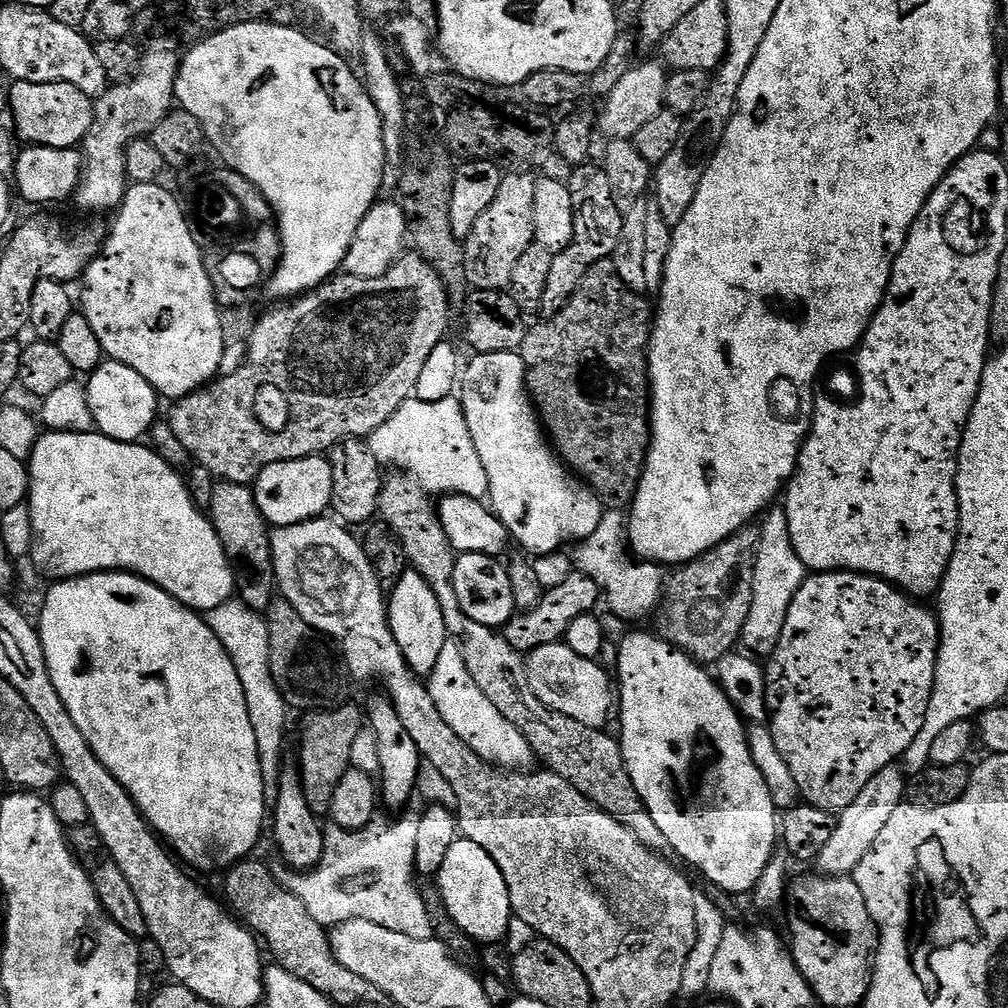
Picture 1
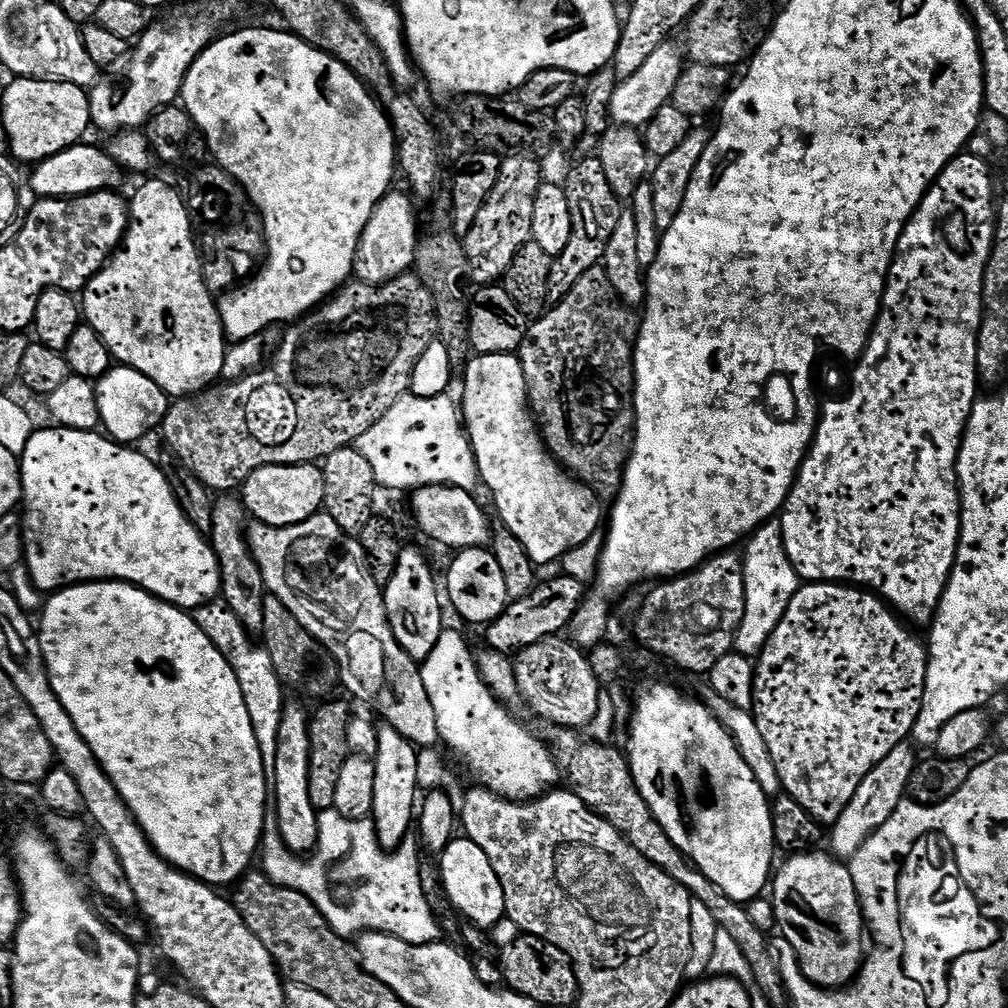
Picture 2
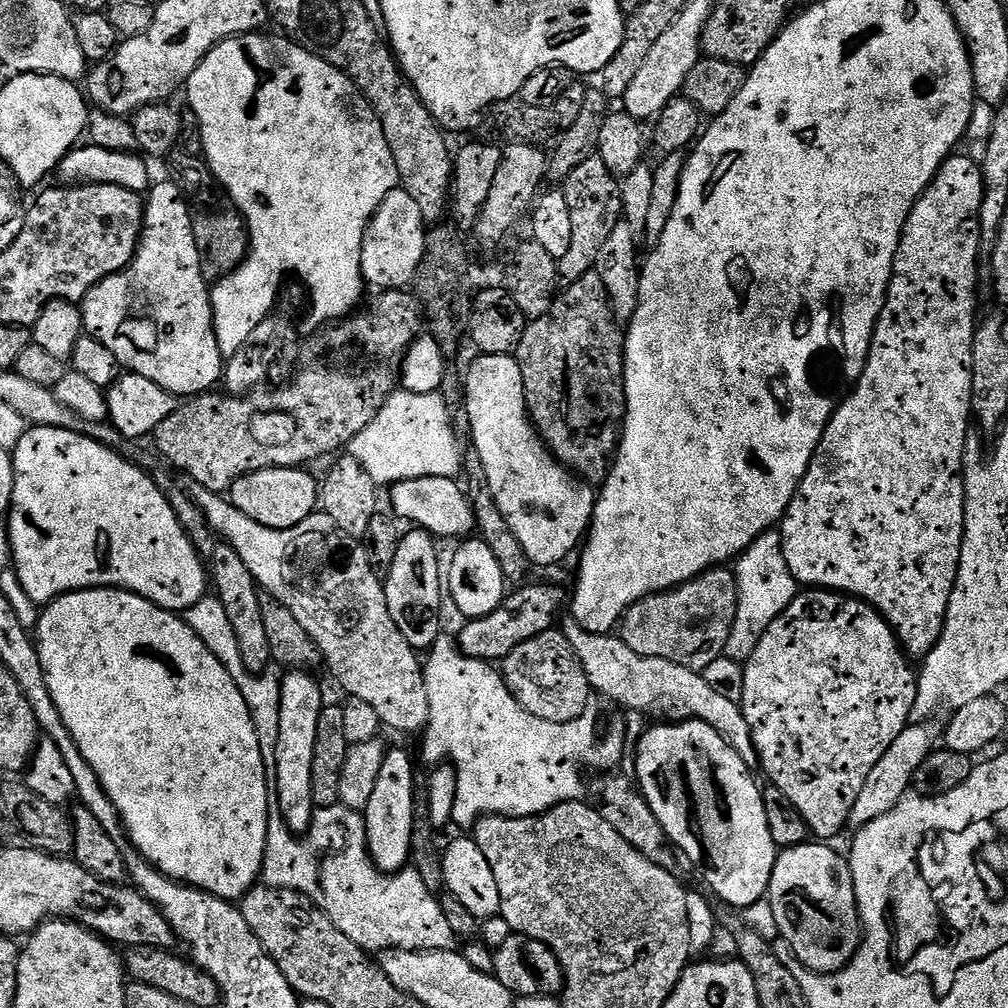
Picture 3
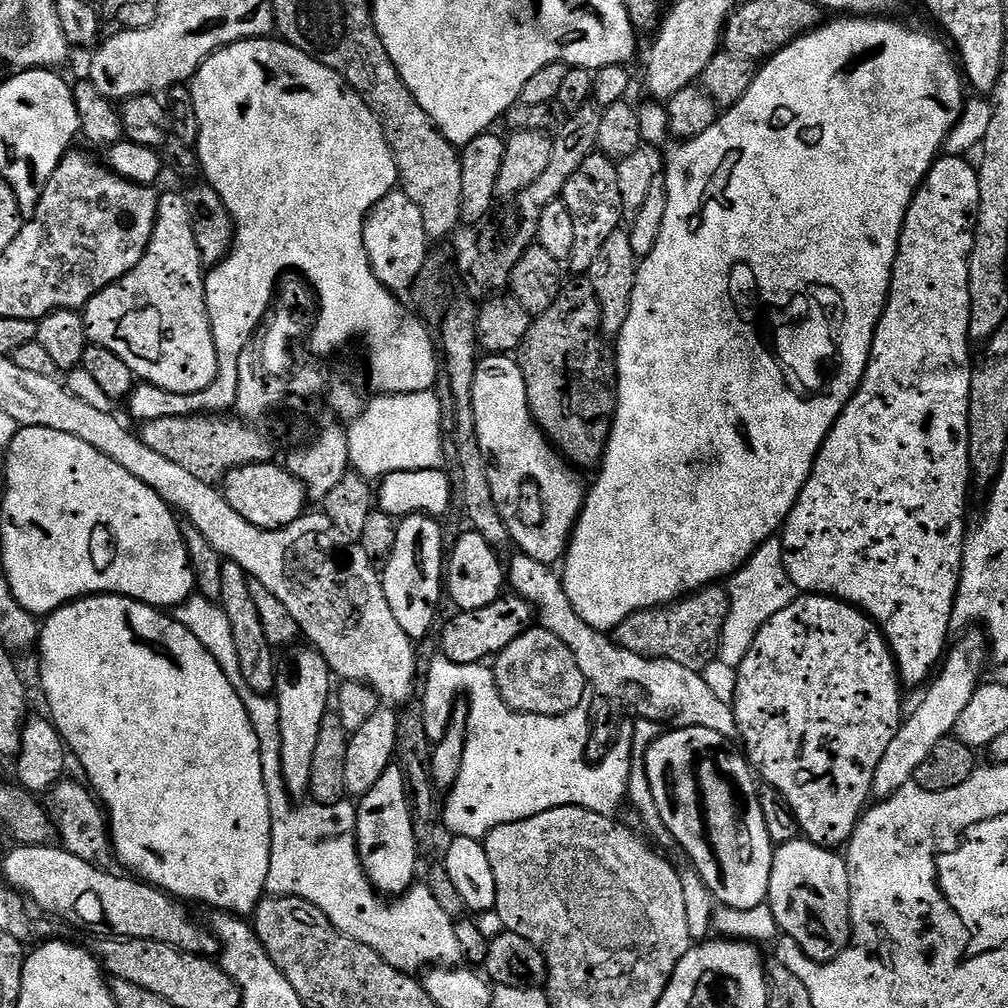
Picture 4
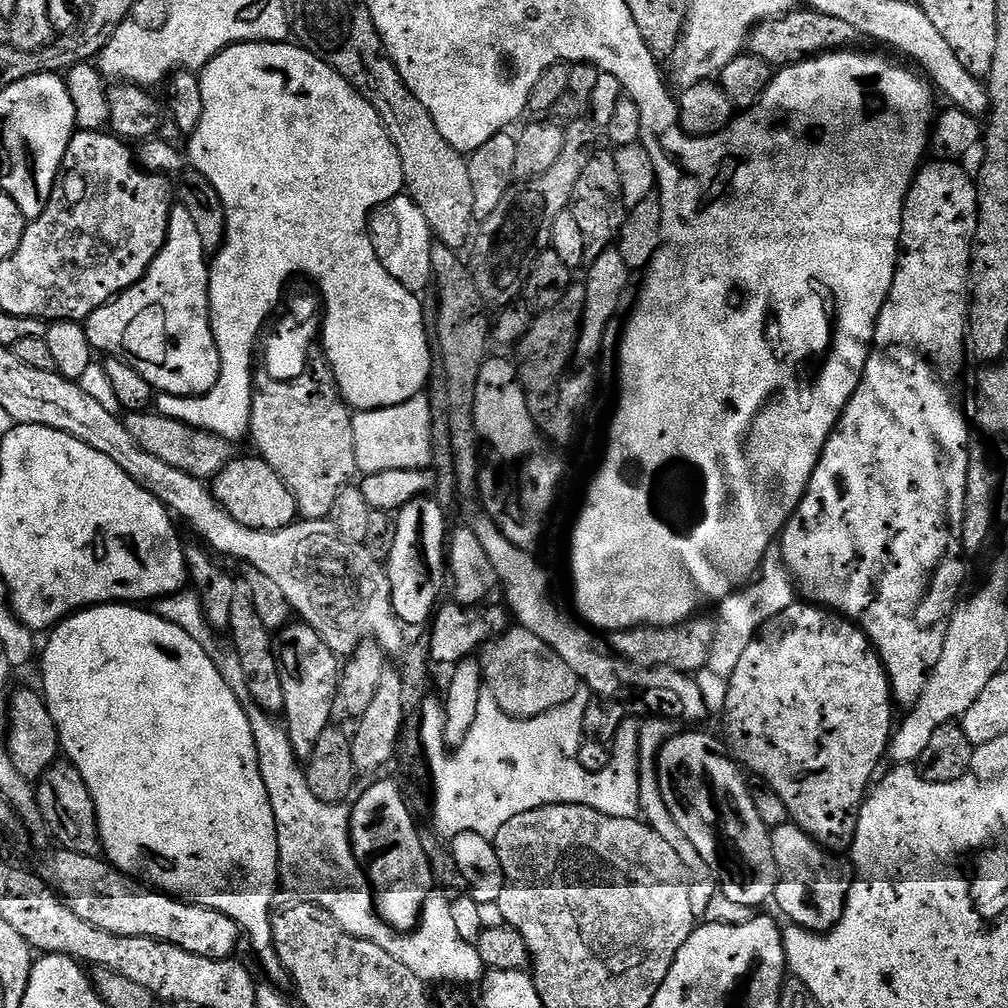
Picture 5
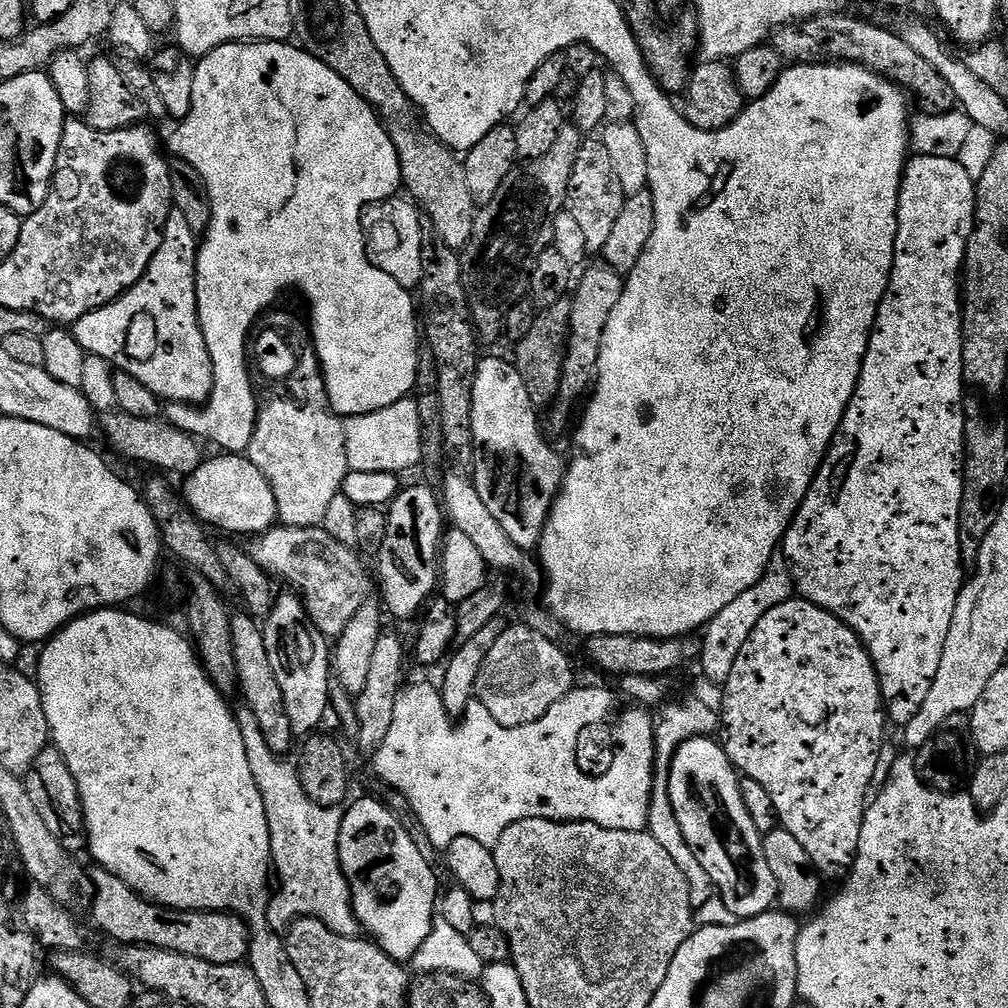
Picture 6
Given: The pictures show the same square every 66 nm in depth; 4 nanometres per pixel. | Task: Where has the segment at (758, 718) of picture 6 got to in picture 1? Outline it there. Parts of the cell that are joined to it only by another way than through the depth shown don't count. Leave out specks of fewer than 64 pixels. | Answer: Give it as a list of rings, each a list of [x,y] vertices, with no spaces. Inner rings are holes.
[[[818,572],[809,575],[794,594],[790,602],[790,610],[786,614],[786,622],[782,626],[780,640],[766,664],[766,687],[763,699],[768,699],[768,712],[772,715],[770,727],[772,737],[786,766],[790,766],[790,774],[794,774],[794,782],[809,805],[820,808],[829,814],[839,814],[844,811],[854,798],[883,768],[895,765],[914,742],[926,714],[927,704],[930,702],[931,690],[936,677],[936,659],[940,653],[940,621],[937,613],[923,608],[923,603],[903,593],[895,584],[881,580],[878,576],[863,576],[861,572]]]

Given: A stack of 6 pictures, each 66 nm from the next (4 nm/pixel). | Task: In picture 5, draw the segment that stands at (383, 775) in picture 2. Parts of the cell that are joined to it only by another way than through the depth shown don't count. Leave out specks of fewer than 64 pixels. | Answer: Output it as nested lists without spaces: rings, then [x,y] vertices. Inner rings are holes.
[[[392,780],[372,784],[351,805],[352,821],[348,834],[352,839],[352,857],[370,889],[376,913],[389,928],[409,931],[419,917],[428,897],[433,895],[434,877],[424,853],[421,833],[416,833],[413,813],[405,800],[401,785]]]

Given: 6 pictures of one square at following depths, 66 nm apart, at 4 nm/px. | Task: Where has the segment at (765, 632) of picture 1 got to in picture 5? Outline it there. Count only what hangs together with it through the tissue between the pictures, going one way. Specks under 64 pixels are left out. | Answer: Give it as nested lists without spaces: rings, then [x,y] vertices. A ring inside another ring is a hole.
[[[779,543],[772,544],[762,558],[759,572],[743,588],[730,593],[726,599],[720,601],[718,605],[720,613],[715,613],[714,616],[716,622],[714,646],[710,646],[707,668],[718,675],[732,676],[742,654],[746,654],[750,642],[754,642],[761,628],[778,614],[782,614],[782,610],[797,603],[797,600],[798,589],[788,572],[788,567],[784,565],[784,552],[780,549]]]

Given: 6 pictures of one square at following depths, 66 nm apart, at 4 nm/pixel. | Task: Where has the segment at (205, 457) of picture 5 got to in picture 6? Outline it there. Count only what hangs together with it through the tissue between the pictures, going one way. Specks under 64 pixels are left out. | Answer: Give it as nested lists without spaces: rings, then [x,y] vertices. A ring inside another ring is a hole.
[[[113,410],[103,413],[102,432],[103,428],[105,438],[122,455],[130,460],[137,460],[140,464],[148,463],[152,468],[161,468],[164,472],[177,472],[181,478],[187,478],[194,470],[198,470],[198,466],[202,463],[201,441],[188,432],[178,430],[167,419],[134,418],[134,414]]]

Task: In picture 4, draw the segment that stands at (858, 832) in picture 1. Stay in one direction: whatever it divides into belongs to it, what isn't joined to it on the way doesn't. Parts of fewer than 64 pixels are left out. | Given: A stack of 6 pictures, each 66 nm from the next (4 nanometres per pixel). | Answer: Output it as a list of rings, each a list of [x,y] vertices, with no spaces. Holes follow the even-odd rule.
[[[968,630],[961,636],[964,637],[947,649],[939,665],[938,675],[923,693],[919,709],[901,723],[900,729],[894,734],[894,742],[890,742],[886,754],[882,754],[882,762],[878,762],[878,770],[874,770],[872,779],[873,797],[893,796],[898,789],[910,783],[918,766],[922,766],[922,762],[930,758],[930,750],[934,750],[938,742],[949,739],[955,733],[962,710],[966,710],[970,698],[974,698],[982,683],[980,675],[984,672],[984,663],[989,663],[990,660],[990,645],[983,631]]]

